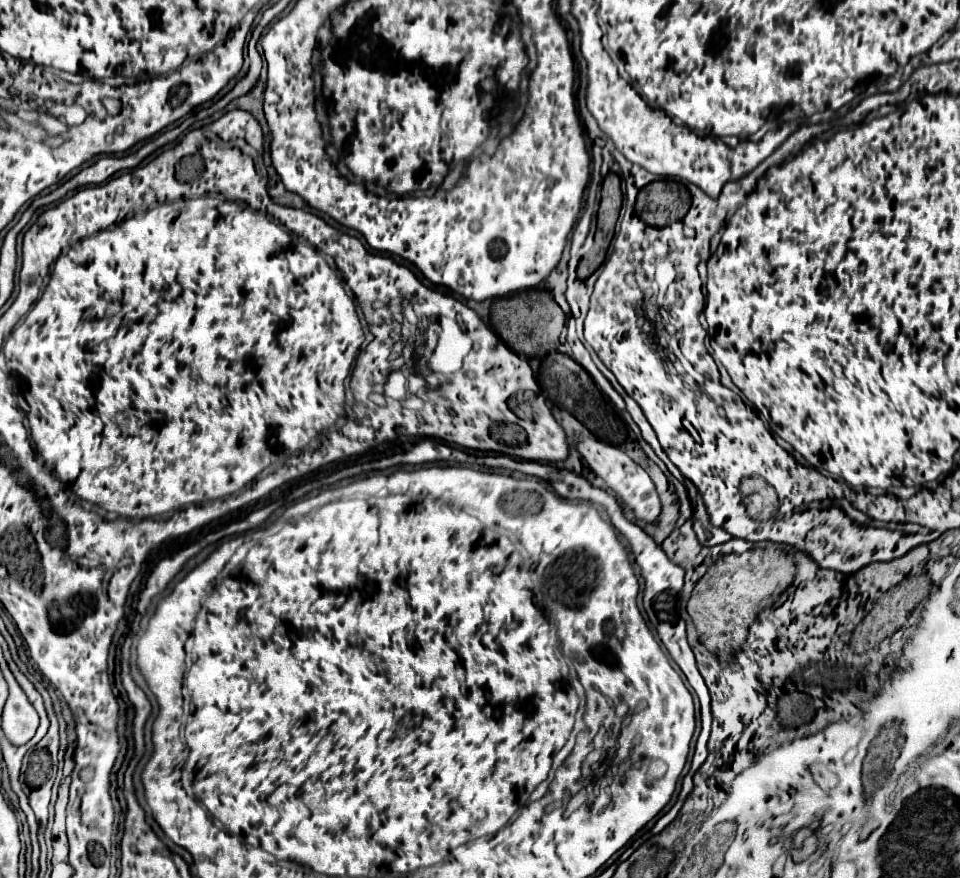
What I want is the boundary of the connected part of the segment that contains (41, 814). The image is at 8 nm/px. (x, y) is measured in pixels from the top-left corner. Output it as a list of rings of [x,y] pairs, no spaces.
[[[47,782],[41,788],[29,788],[25,784],[25,792],[29,796],[29,804],[31,804],[31,808],[33,808],[37,820],[41,824],[41,830],[43,830],[45,824],[47,824],[47,808],[49,808],[49,798],[51,798],[51,782]]]

